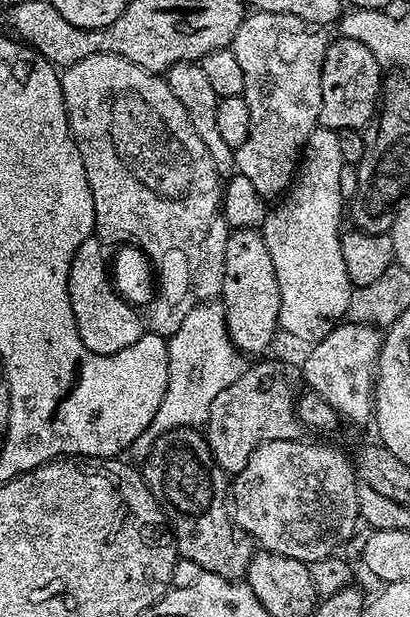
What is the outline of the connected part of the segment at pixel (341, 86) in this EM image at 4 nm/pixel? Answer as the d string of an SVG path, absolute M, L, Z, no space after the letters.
M342 37L328 42L325 61L321 69L321 113L320 124L334 131L366 128L376 118L381 102L384 76L379 75L381 64L365 45L359 41Z

